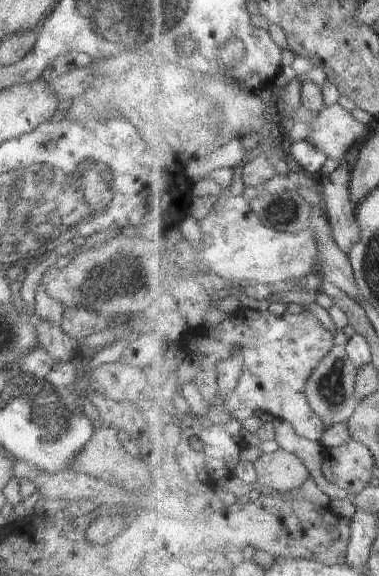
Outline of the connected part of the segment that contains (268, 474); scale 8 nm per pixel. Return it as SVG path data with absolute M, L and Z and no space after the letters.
M279 448L263 454L255 463L260 485L265 485L281 492L297 492L301 485L311 477L307 464L292 451Z

